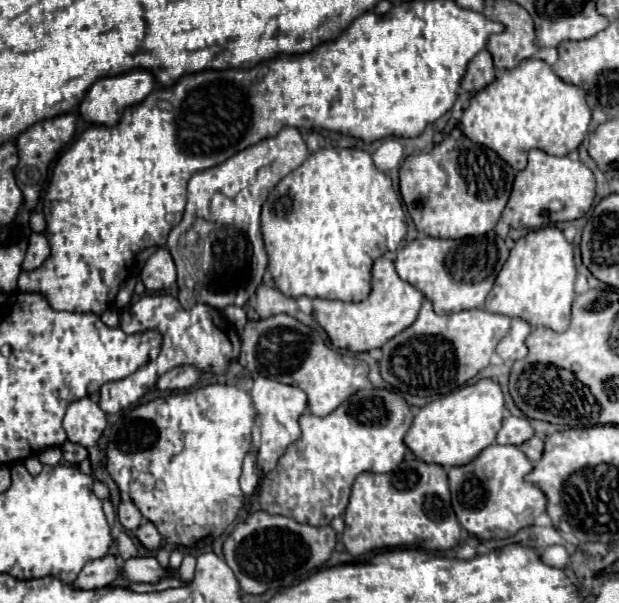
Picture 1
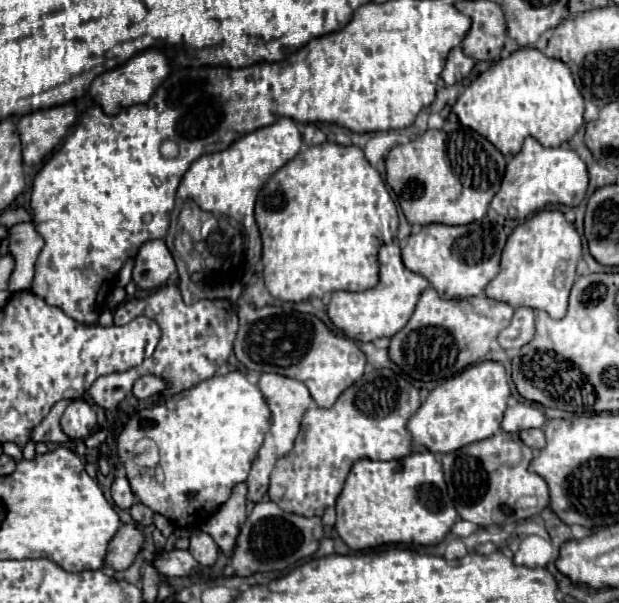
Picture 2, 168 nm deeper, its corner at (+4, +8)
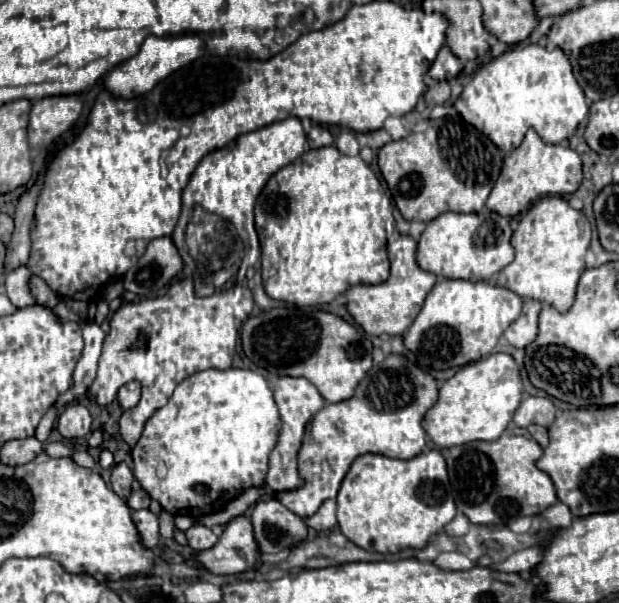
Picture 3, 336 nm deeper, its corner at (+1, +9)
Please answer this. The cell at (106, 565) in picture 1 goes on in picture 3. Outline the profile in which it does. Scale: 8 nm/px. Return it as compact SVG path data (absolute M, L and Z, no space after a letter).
M137 510L131 514L133 522L139 532L139 540L143 542L145 548L155 548L159 544L159 526L157 526L157 516L151 514L149 510Z

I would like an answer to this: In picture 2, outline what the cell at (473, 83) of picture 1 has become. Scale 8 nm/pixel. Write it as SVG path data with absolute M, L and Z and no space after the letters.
M458 45L458 47L454 47L448 53L448 59L446 59L446 65L444 65L442 73L440 73L440 79L446 85L454 85L454 83L462 81L470 73L472 67L474 67L474 59L466 57L464 51L462 51L462 47Z

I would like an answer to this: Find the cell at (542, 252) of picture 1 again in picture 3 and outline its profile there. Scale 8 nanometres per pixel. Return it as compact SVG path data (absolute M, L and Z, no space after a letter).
M545 196L531 206L513 232L515 260L499 272L497 286L507 286L507 290L515 290L521 298L533 298L559 312L567 312L575 300L577 280L585 270L583 256L589 240L591 226L583 212L573 210L561 196Z

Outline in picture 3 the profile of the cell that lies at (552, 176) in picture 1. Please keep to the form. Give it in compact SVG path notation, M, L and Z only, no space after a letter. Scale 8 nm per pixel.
M535 130L525 134L525 140L519 148L515 148L509 158L505 158L501 176L497 178L489 198L487 208L501 216L517 216L529 210L539 198L545 196L565 196L575 194L583 180L583 164L575 150L559 144L545 144Z

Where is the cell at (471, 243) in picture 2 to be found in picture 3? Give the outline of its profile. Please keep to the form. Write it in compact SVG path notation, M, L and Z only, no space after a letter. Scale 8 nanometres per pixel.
M445 212L431 220L417 244L417 264L439 278L493 282L495 276L513 262L513 248L509 244L509 220L495 212L455 214Z

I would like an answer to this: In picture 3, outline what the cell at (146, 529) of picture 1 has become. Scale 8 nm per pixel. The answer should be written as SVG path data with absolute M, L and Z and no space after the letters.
M135 490L131 496L129 496L129 500L127 500L127 506L131 508L131 510L143 510L143 508L149 508L149 496L147 496L147 492L145 490Z

